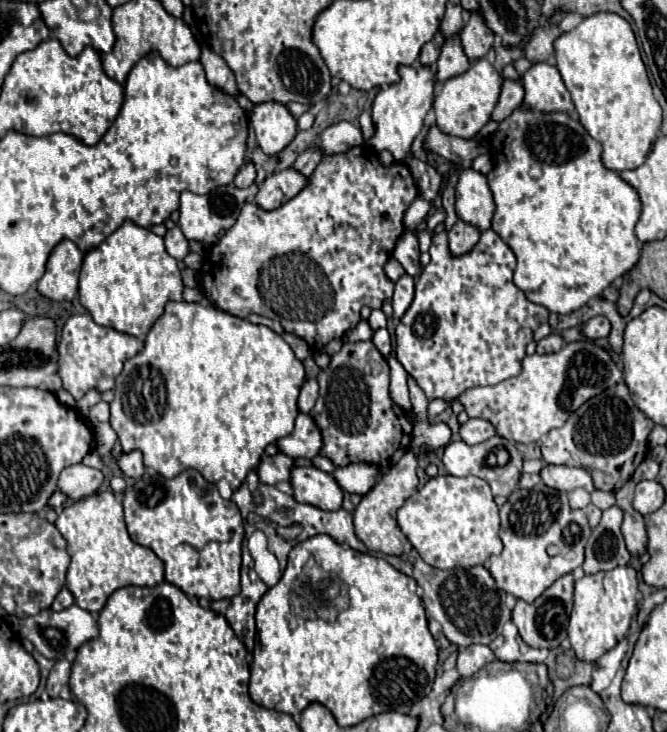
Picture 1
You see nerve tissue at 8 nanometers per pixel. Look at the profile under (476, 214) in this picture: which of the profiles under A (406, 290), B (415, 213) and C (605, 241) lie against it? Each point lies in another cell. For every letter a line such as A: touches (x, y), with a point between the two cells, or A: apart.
A: apart
B: apart
C: touches (492, 200)

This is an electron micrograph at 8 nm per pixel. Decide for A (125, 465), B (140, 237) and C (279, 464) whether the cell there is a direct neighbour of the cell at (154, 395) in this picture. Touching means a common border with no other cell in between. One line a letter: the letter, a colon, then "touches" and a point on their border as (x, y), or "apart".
A: touches (141, 453)
B: touches (161, 316)
C: touches (259, 461)

